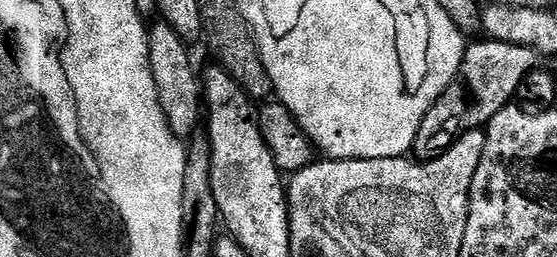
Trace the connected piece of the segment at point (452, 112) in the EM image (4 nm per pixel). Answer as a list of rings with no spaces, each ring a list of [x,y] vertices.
[[[480,40],[466,48],[457,78],[433,104],[431,111],[427,111],[411,150],[416,160],[424,163],[440,157],[465,133],[472,129],[485,129],[489,120],[516,98],[519,83],[523,83],[525,76],[538,68],[536,49],[502,41]]]

